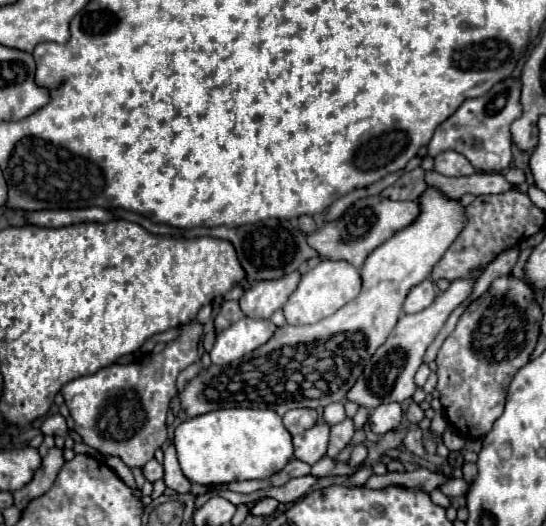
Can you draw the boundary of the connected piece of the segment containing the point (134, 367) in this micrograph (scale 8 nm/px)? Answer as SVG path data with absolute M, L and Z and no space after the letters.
M189 322L183 326L183 332L177 340L169 342L163 352L149 354L139 362L133 364L113 364L107 368L97 370L95 374L81 376L69 384L63 386L61 394L65 398L65 404L75 420L75 432L83 438L83 442L95 450L99 450L105 456L117 456L121 458L129 468L143 468L145 462L149 462L157 448L161 448L167 440L167 410L171 398L177 394L175 380L181 370L185 370L189 364L197 360L197 346L203 334L203 326Z

